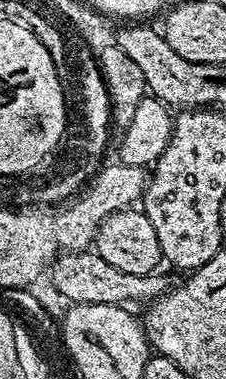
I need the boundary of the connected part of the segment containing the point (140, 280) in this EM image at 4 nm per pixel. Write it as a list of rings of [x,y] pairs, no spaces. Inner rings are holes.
[[[87,249],[59,254],[50,267],[50,280],[60,293],[71,301],[71,304],[106,302],[124,305],[129,303],[128,301],[150,303],[173,288],[174,281],[160,272],[153,271],[146,276],[127,274],[111,266],[95,251]]]

